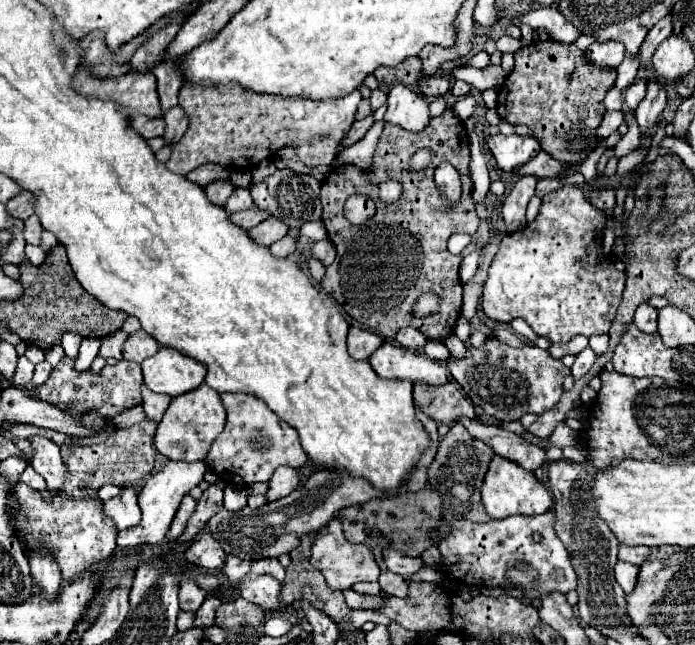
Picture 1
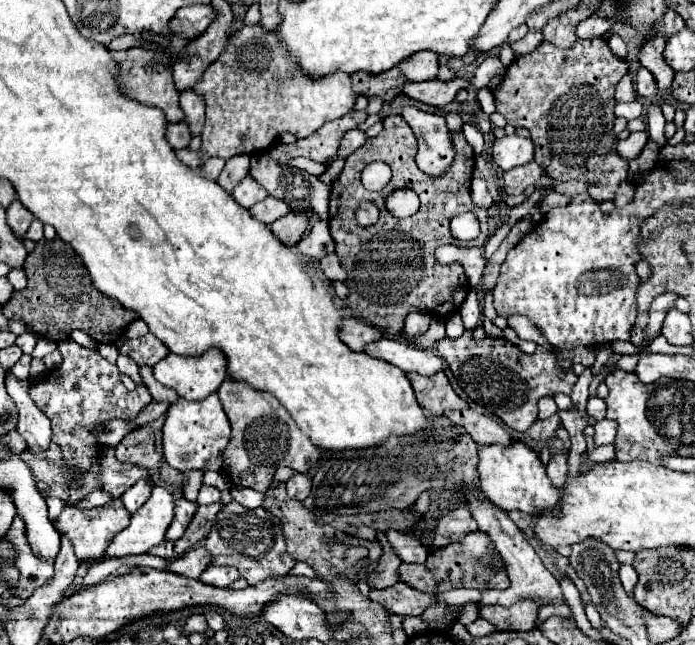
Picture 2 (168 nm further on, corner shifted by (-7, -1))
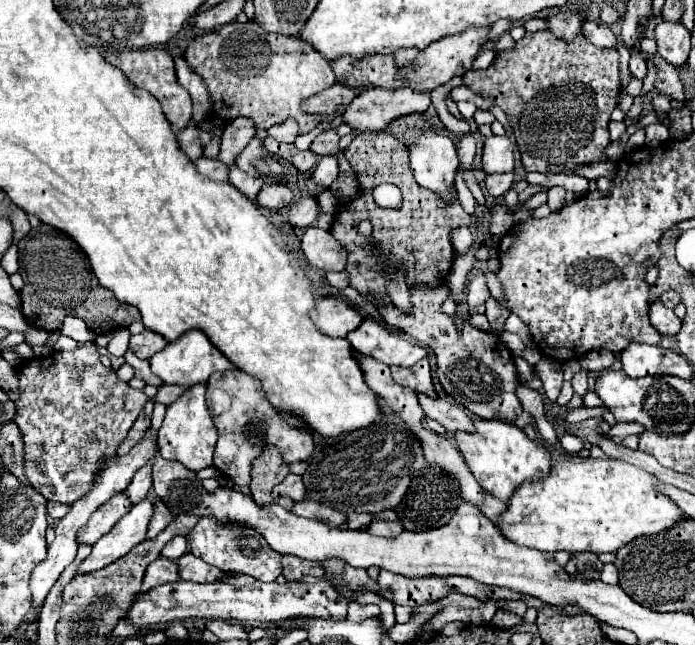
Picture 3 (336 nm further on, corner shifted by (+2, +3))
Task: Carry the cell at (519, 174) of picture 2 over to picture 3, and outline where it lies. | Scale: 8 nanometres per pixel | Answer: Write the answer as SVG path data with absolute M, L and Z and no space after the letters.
M502 173L502 175L486 175L486 191L490 197L502 197L514 183L514 173Z

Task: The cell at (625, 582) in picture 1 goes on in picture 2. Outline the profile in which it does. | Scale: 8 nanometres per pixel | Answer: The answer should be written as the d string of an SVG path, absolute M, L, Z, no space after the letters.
M621 565L621 569L619 569L619 579L621 579L621 583L623 583L623 589L625 589L629 595L633 595L633 587L637 585L637 571L635 571L635 567L633 567L633 565Z

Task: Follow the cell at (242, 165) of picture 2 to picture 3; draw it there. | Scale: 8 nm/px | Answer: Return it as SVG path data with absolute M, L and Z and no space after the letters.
M236 117L236 121L230 121L222 135L222 147L220 147L220 159L226 165L234 165L236 155L246 147L246 143L256 135L256 125L252 119Z

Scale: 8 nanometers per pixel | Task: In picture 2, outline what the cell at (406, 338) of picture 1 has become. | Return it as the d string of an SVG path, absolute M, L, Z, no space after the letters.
M413 311L409 313L409 317L405 319L405 335L411 337L411 339L417 339L421 337L427 329L429 329L429 323L431 323L431 317L421 313L421 311Z

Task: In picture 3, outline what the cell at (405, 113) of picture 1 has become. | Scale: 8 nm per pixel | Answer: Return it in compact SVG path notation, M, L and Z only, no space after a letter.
M426 129L418 135L416 143L410 147L410 169L414 171L414 177L418 185L430 189L432 193L440 195L446 203L456 199L456 173L458 173L458 157L456 157L456 145L450 137L446 137L442 131Z

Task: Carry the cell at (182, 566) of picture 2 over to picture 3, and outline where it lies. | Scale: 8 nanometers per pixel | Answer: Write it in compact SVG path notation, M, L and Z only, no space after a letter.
M158 557L156 561L152 561L144 573L144 581L142 581L142 591L150 591L152 587L158 587L160 583L172 583L178 581L178 565L176 561L170 561L166 557Z

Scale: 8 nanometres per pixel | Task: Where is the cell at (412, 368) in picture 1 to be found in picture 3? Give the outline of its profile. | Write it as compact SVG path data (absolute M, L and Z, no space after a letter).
M366 317L362 325L348 335L348 341L358 353L380 359L386 365L412 367L412 363L418 363L426 357L424 347L406 337L390 333L384 323L378 323L370 317Z

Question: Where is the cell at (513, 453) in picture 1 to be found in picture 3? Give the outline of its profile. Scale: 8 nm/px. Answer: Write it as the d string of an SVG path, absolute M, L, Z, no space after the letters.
M418 395L418 403L426 417L432 417L438 421L446 431L472 431L474 421L464 413L466 409L450 403L446 399L432 399L426 395Z

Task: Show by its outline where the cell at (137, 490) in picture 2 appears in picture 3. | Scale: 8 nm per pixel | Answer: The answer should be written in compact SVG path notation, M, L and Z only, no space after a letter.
M152 459L140 467L132 479L132 483L126 487L126 495L132 503L140 503L140 499L144 499L148 495L148 489L152 487Z

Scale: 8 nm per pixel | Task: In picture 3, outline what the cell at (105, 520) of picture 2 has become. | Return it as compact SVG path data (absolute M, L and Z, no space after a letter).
M116 493L112 499L108 499L104 505L100 505L100 507L92 513L86 529L80 531L78 541L80 541L80 543L94 545L104 533L108 533L108 531L116 525L116 521L118 521L122 515L126 515L126 513L130 511L130 507L132 507L132 503L128 503L126 495Z

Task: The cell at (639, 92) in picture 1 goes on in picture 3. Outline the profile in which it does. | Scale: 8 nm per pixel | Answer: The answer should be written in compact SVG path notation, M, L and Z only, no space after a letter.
M632 51L632 57L630 57L630 73L638 79L644 79L646 77L646 57L640 53L640 51Z

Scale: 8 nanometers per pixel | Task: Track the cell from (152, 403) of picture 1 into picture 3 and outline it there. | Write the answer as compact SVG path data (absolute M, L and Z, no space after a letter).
M126 351L126 355L124 355L124 359L126 359L126 363L130 363L132 367L134 367L134 373L136 373L136 377L140 377L140 379L144 379L148 385L156 385L156 387L160 387L162 385L162 381L152 373L152 369L150 369L150 363L148 361L142 361L142 359L138 359L132 351Z

